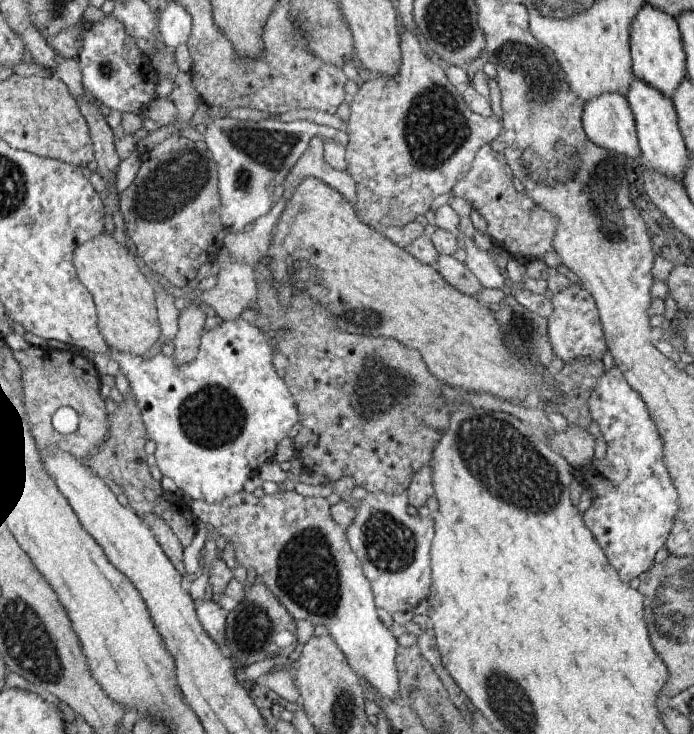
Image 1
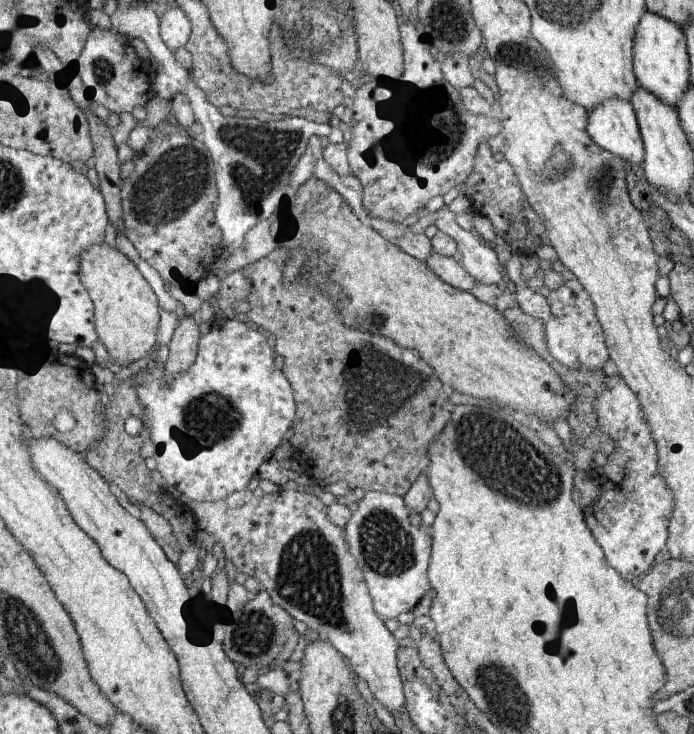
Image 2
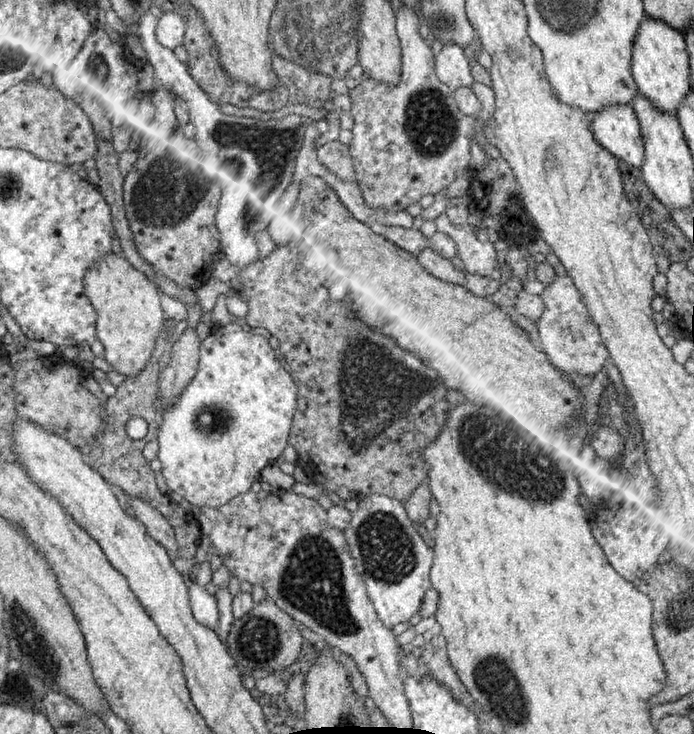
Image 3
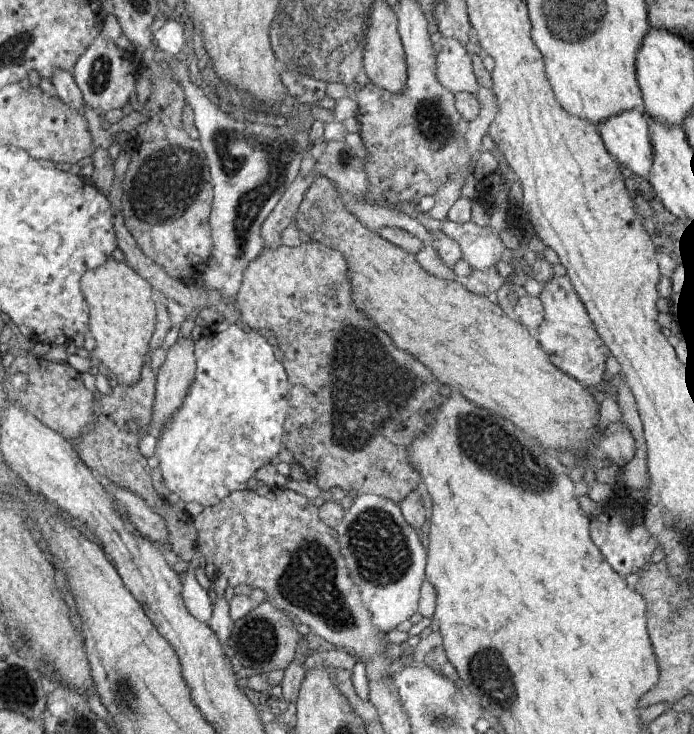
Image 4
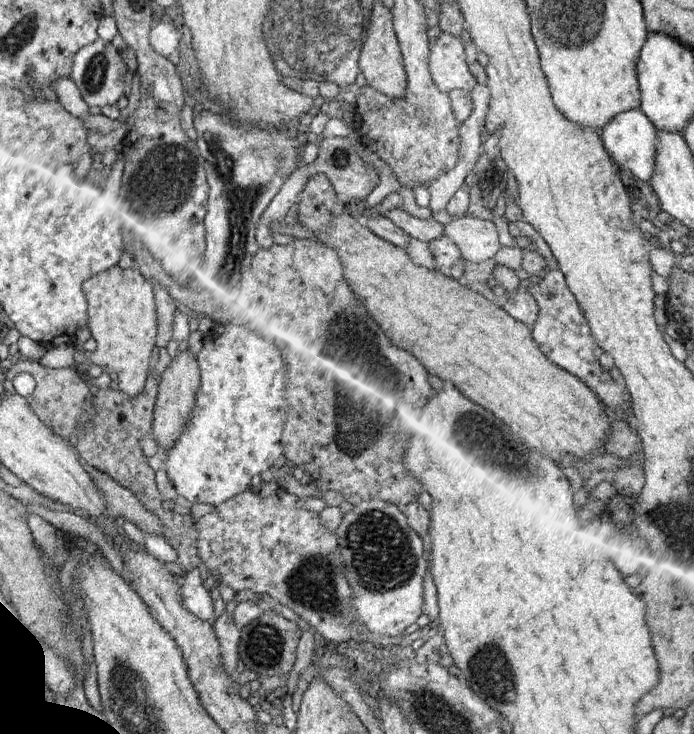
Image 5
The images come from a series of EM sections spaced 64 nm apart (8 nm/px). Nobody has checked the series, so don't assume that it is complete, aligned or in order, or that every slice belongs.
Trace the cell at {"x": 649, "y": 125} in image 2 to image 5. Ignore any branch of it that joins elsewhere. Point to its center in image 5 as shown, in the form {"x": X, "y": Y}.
{"x": 676, "y": 180}

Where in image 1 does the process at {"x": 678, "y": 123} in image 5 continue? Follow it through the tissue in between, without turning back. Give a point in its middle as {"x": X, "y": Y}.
{"x": 659, "y": 56}

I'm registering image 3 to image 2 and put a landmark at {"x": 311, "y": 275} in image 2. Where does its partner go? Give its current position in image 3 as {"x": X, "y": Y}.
{"x": 315, "y": 276}

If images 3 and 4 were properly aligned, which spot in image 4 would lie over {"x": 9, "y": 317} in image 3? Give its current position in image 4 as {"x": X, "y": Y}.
{"x": 6, "y": 315}

